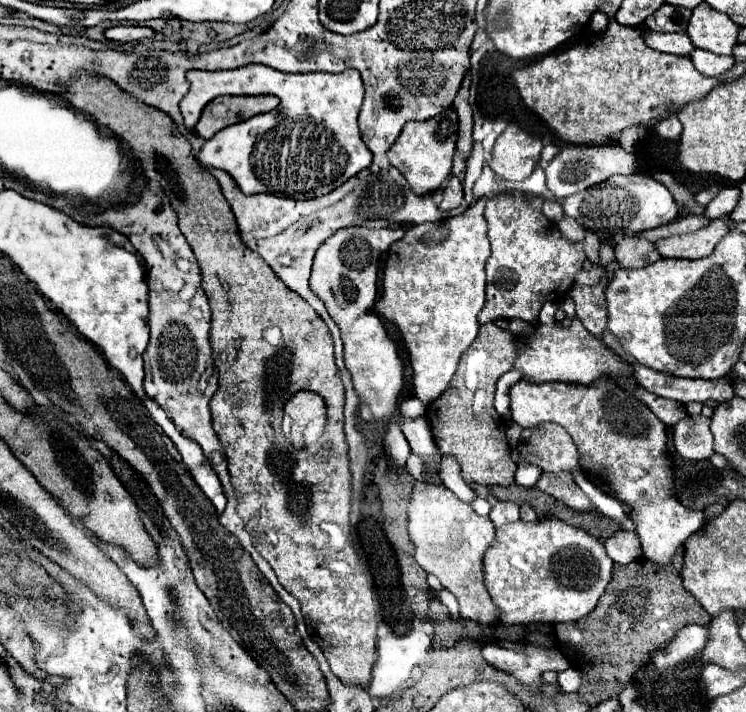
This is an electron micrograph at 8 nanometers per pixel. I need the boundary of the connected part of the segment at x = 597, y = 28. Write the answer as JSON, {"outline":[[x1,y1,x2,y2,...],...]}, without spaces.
{"outline":[[596,10,596,12,592,14,592,20,590,20,588,26,590,26,590,30,594,30,594,32,602,32,602,30,608,28,608,16,606,16,604,12]]}

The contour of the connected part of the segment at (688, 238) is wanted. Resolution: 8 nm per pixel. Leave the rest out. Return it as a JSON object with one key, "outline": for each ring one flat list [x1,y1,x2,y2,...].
{"outline":[[722,216,714,222,710,222,706,228,694,232,694,234,682,234,682,236,670,236,656,242,656,248,662,258,704,258,710,256,716,244,726,236,728,228,728,216]]}

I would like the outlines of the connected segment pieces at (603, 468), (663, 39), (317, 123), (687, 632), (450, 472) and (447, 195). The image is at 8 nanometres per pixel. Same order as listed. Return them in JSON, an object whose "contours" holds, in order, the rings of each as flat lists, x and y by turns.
{"contours":[[[600,376,592,386,580,386,580,384,570,384,570,382,542,382,542,384,536,384,536,382,530,382,530,380,522,378,518,384,514,384,514,386,510,388,510,398,512,398,512,404,510,404,512,420,514,420,516,424,520,424,522,428,534,428,534,426,538,426,538,424,542,424,542,422,554,422,554,424,560,424,560,426,572,436,574,444,578,446,578,450,580,450,580,454,582,454,582,468,584,468,584,472,586,472,588,476,592,476,592,478,598,480,598,482,592,482,592,484,596,484,596,486,602,488,604,492,612,494,612,496,618,498,620,502,624,502,626,508,628,508,628,512,632,514,632,522,636,524,638,536,640,536,640,540,642,540,642,556,644,556,644,558,652,560,652,562,658,564,658,566,666,566,666,564,672,560,672,556,676,554,676,550,678,550,696,530,702,528,702,524,704,524,704,514,702,514,702,512,696,512,696,510,686,510,686,508,674,498,674,492,672,492,672,476,674,476,674,474,672,474,672,468,670,468,670,462,668,462,668,456,666,456,666,426,652,414,652,410,650,410,646,404,642,404,638,398,634,398,634,394,630,394,630,392,622,390,620,386,616,386,612,378]],[[644,28,644,38,650,48,654,48,658,52,666,52,666,54,690,54,694,50,694,44,686,32,662,34,662,32]],[[248,64,224,72,188,70,186,78,190,82,190,90,182,98,180,108,190,108,192,100,212,94,274,94,280,98,280,104,276,124,270,128,326,128,326,132,334,132,338,148,346,152,346,176,350,178,372,164,372,152,362,142,358,130,358,112,364,98,364,86,358,70,344,70,340,74,284,74,270,66]],[[688,624,680,632,676,632,676,636,666,646,650,654,650,666,654,666,656,670,674,668,682,662,700,656,706,642,708,642,708,626]],[[442,458,442,466,440,466,440,478,442,478,442,482,444,482,444,486,448,486,462,502,466,502,466,504,472,504,472,500,474,500,474,490,462,480,462,476,460,476,460,468,456,466,456,460,452,460,452,458]],[[450,176,444,192,442,192,442,202,440,202,440,210,446,212,446,210,452,210,452,208,458,208,460,202,464,198,464,192,462,192,462,182,456,178,456,176]]]}

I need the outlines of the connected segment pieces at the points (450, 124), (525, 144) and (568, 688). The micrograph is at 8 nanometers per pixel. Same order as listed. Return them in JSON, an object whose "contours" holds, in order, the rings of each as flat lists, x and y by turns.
{"contours":[[[450,108,426,122,408,122,400,132,398,142,390,146,388,160,404,174,404,178,408,180,410,188,416,194,428,194,432,190,438,190,450,176,456,138,458,138,458,116]],[[508,124,508,128,498,136,488,164,504,180,526,180,534,172,540,152,540,138,524,132,516,124]],[[568,668,558,674,558,684,564,693,574,693,582,686,582,674,576,668]]]}

